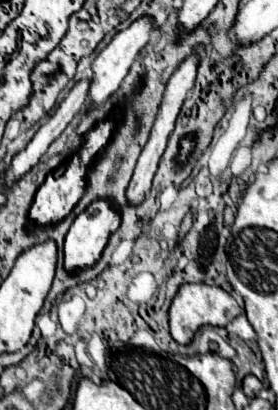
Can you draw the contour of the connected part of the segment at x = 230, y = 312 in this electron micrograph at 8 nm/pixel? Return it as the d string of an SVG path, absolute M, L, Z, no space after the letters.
M183 284L169 308L169 326L171 326L171 336L179 342L179 344L189 344L193 334L209 324L209 326L227 326L237 314L241 312L241 308L237 306L235 298L231 294L227 294L223 288L219 286L209 286L209 284Z

